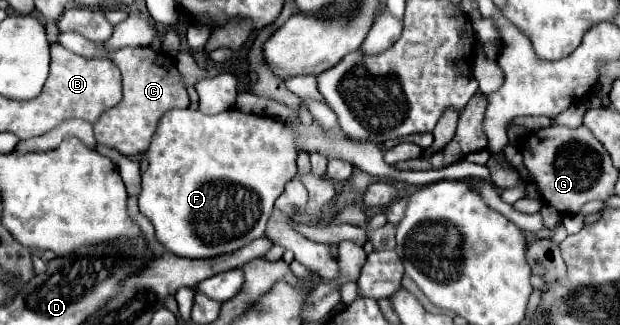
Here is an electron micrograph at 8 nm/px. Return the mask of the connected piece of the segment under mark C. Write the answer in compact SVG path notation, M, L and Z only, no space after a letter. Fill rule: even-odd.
M67 31L57 35L57 43L83 55L83 57L107 57L111 59L123 73L123 99L115 107L103 111L99 121L95 123L95 139L101 145L117 149L127 157L137 157L147 151L151 135L157 127L157 121L171 109L187 109L189 95L181 81L181 73L177 71L175 59L165 53L153 51L151 47L123 47L119 51L107 53L103 43L93 43L75 31Z

